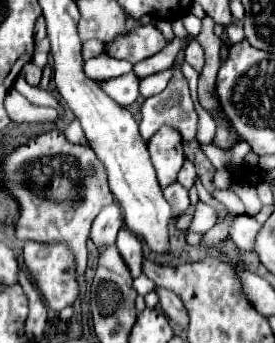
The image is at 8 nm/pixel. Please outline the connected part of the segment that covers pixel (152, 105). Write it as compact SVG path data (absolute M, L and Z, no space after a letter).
M181 19L173 21L173 33L175 33L175 37L183 39L185 45L183 45L183 49L179 51L179 55L175 57L175 63L173 63L173 67L171 67L171 69L173 69L173 77L171 77L169 85L167 85L159 95L153 95L153 97L145 99L145 103L143 103L143 109L141 109L141 121L139 121L139 131L141 131L141 135L145 137L145 141L151 139L151 135L153 135L161 125L171 125L171 127L175 127L175 129L181 133L181 137L183 137L185 141L195 141L195 135L197 135L197 113L195 113L195 109L193 109L193 101L191 101L191 97L189 97L189 85L187 85L187 79L183 77L183 73L181 73L181 69L179 69L179 65L181 65L183 59L185 59L187 39L189 39L191 35L189 35L187 29L183 27Z

